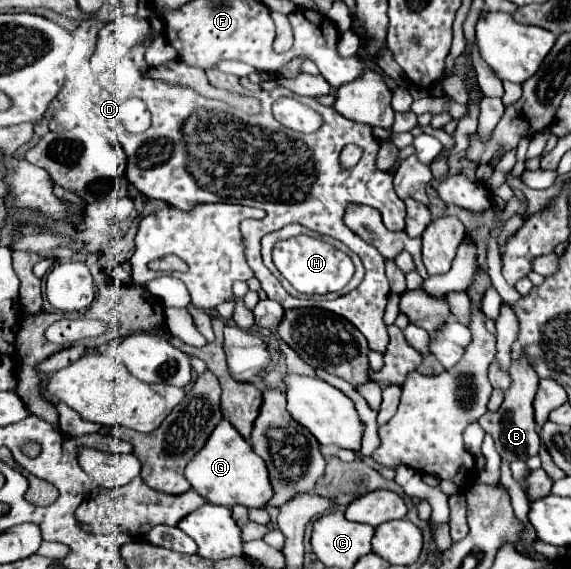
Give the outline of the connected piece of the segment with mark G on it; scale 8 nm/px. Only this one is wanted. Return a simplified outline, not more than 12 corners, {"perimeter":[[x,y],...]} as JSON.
{"perimeter":[[225,419],[185,477],[205,501],[265,509],[263,459]]}

